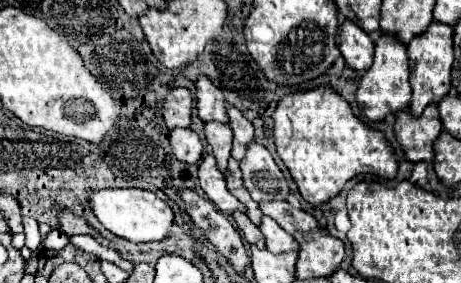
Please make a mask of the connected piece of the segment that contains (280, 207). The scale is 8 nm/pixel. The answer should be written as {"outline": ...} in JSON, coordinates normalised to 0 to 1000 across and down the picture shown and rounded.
{"outline":[[[614,707],[566,714],[562,735],[566,735],[570,756],[588,763],[627,827],[688,813],[688,777],[675,756],[657,749],[653,735],[636,735],[627,714],[614,714]]]}

